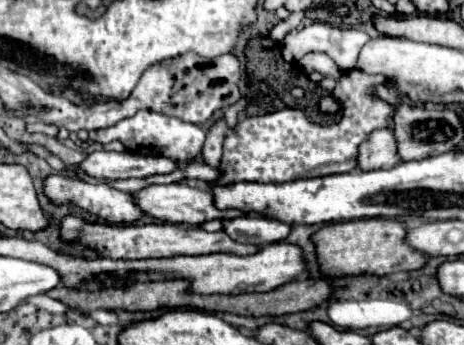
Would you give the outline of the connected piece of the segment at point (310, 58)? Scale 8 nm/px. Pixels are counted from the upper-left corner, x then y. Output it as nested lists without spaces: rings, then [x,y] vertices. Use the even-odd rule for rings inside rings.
[[[307,53],[299,65],[303,67],[305,73],[313,73],[313,71],[319,71],[321,75],[329,75],[329,77],[335,77],[339,79],[343,75],[343,69],[339,69],[325,53]]]

